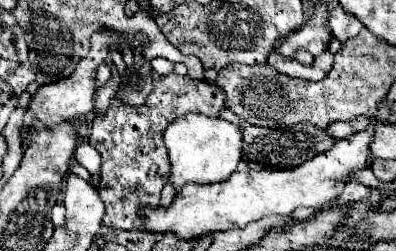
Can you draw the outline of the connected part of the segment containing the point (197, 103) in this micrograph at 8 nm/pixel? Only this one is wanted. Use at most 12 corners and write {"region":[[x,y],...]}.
{"region":[[154,73],[150,99],[112,99],[90,145],[102,155],[110,229],[142,229],[170,161],[164,129],[178,115],[218,117],[224,91]]}

